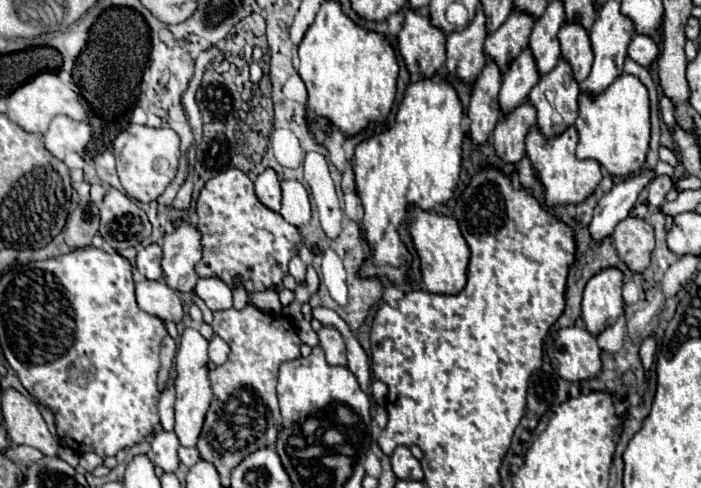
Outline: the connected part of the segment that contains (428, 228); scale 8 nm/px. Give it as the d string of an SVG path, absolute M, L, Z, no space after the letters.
M408 204L408 234L414 242L414 250L420 256L420 272L422 272L422 282L426 290L434 294L460 292L466 280L468 244L460 234L458 222L450 216L428 212L414 204Z

